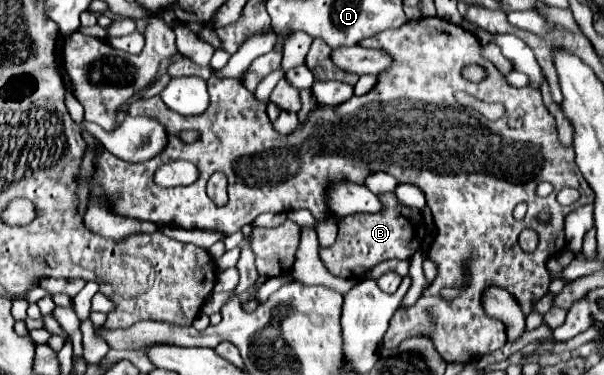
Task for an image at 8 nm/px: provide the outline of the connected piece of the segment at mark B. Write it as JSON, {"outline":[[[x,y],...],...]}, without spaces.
{"outline":[[[392,193],[380,195],[380,201],[384,205],[380,213],[351,214],[343,218],[338,225],[336,243],[328,249],[320,249],[320,259],[332,275],[358,279],[380,261],[410,259],[418,251],[426,233],[420,211],[402,205]]]}

